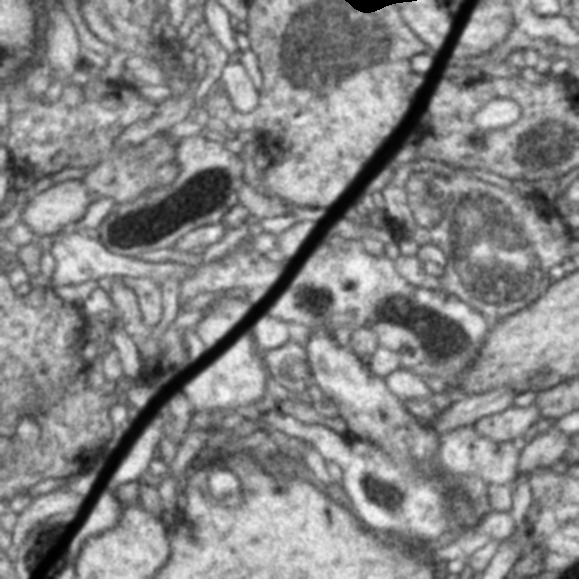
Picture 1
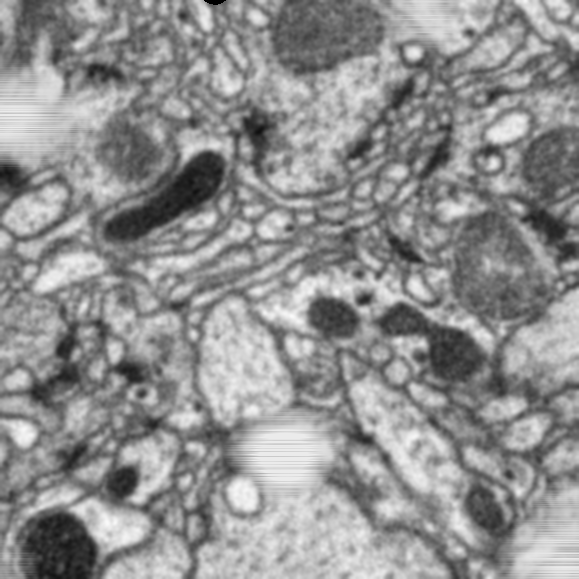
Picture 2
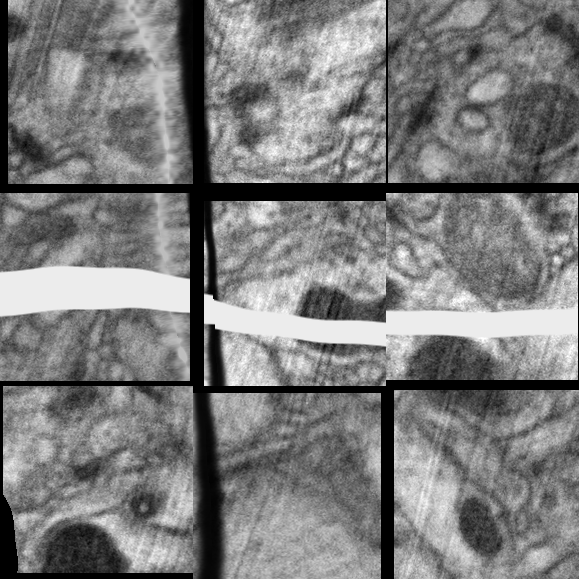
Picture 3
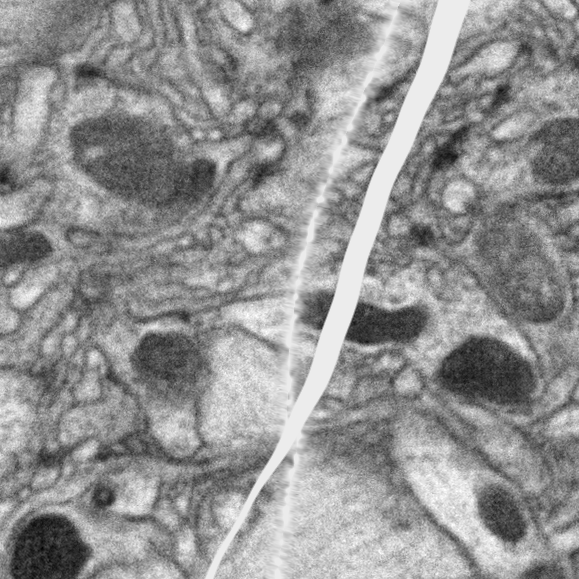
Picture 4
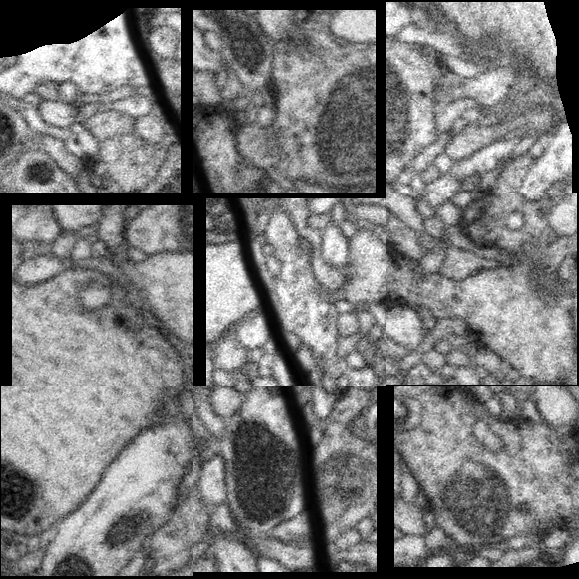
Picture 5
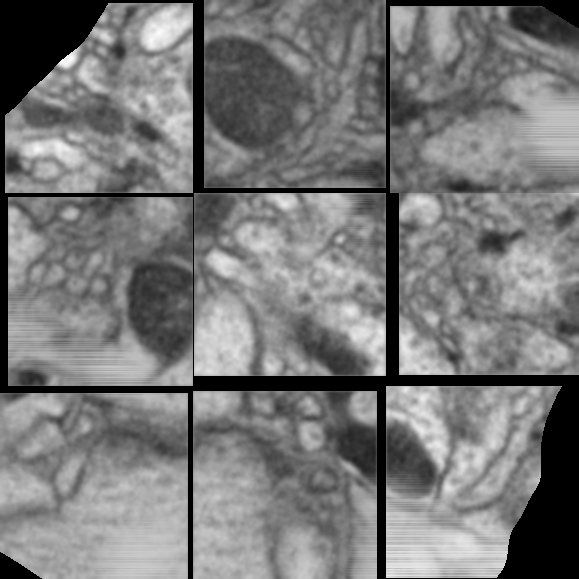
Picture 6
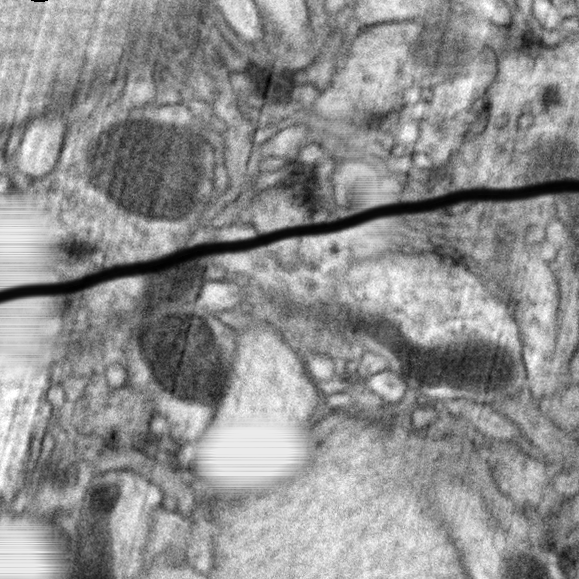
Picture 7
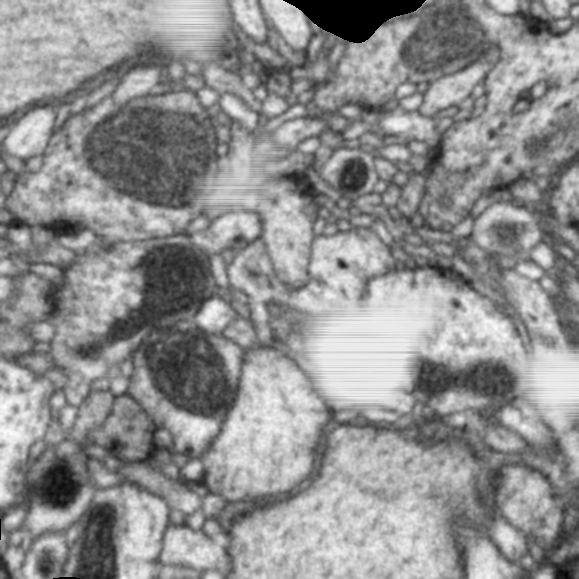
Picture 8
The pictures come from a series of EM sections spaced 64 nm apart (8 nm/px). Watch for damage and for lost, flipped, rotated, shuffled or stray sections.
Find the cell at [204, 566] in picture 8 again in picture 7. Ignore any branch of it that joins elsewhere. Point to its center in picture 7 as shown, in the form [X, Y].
[174, 529]

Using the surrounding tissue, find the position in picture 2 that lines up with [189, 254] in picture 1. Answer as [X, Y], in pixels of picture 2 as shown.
[185, 245]

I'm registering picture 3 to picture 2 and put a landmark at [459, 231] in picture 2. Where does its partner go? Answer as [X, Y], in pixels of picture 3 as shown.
[446, 197]

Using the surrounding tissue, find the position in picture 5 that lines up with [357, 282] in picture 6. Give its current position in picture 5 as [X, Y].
[324, 350]

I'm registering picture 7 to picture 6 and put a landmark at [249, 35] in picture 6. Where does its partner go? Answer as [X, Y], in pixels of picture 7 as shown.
[117, 117]

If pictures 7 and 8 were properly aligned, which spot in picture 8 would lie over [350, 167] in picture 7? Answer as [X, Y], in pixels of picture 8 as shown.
[346, 155]

